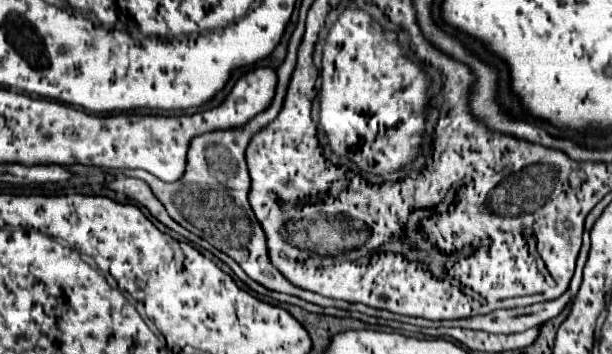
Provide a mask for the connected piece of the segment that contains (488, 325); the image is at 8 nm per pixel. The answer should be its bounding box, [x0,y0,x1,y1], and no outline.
[392,270,582,334]

